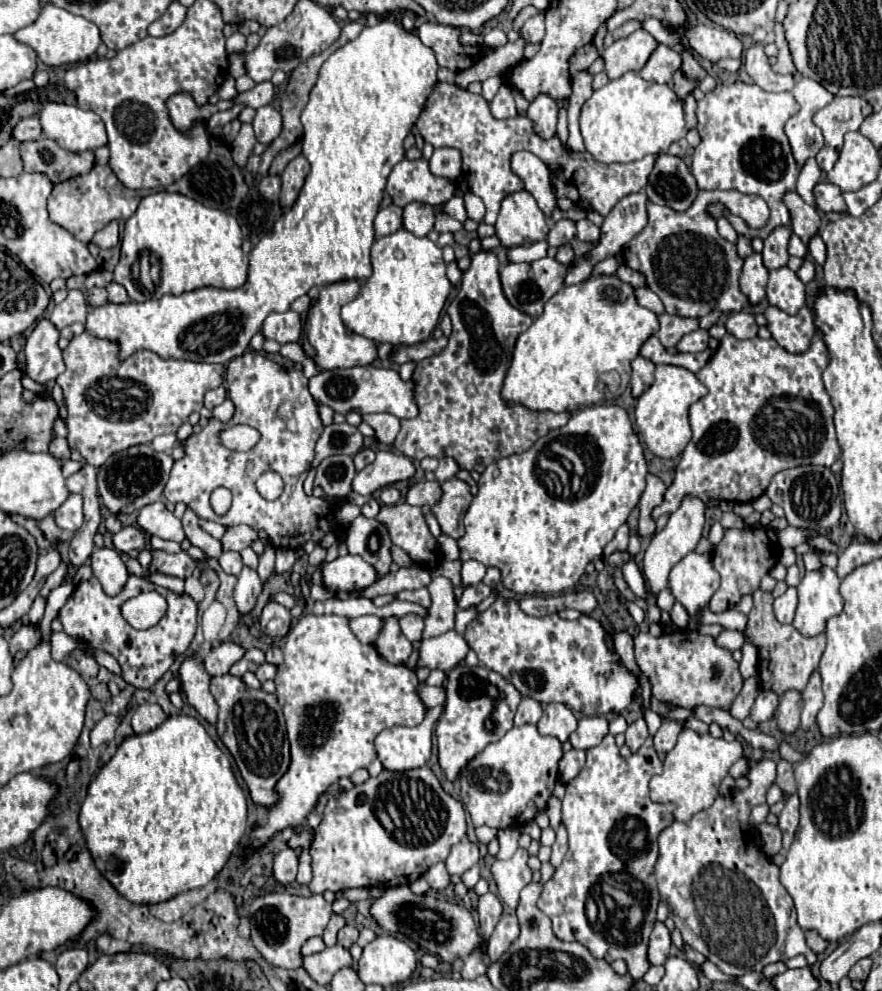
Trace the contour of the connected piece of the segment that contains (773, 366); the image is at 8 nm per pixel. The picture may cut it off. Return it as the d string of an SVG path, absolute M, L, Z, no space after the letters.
M815 331L811 347L799 355L787 353L781 345L777 345L775 339L755 337L741 341L727 333L709 363L697 373L697 379L709 389L709 393L689 407L693 439L681 453L675 479L667 487L663 503L653 509L651 517L657 519L673 513L685 495L699 495L703 501L719 499L731 503L749 503L763 495L771 477L783 469L799 465L831 467L841 457L841 449L833 427L833 405L821 381L821 373L829 361L829 351L821 331Z

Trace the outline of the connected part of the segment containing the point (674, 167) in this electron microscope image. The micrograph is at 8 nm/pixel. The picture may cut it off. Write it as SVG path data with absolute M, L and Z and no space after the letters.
M661 153L645 187L647 197L659 205L659 199L673 211L687 211L697 199L697 181L683 159Z

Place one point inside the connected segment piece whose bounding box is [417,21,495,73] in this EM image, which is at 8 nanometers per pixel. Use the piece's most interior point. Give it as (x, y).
(443, 39)

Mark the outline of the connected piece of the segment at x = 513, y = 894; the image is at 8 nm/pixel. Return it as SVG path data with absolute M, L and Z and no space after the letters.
M517 849L517 853L507 861L495 861L491 871L499 887L501 899L515 909L519 905L519 893L531 883L531 869L527 867L527 851Z

